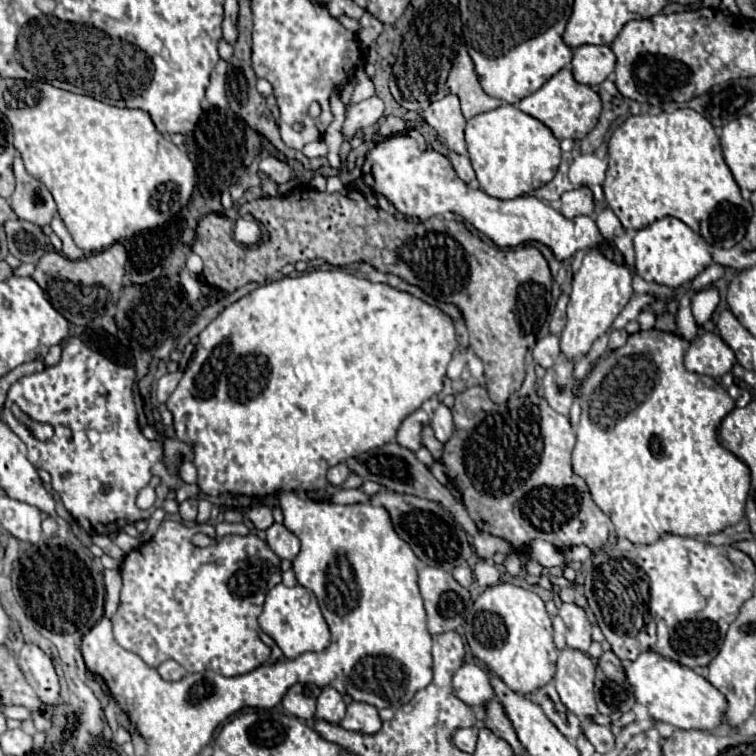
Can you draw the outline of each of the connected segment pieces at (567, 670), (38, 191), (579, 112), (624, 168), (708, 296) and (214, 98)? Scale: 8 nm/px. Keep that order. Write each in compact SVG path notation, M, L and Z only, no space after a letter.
M565 647L557 659L557 673L553 677L563 705L579 719L597 715L595 705L595 663L583 651Z
M19 155L13 161L13 171L17 177L17 189L11 195L9 205L13 207L15 215L23 221L37 223L39 227L49 225L53 215L57 213L51 193L45 189L43 183L39 183L25 171L23 159Z
M563 67L559 73L555 73L539 91L527 95L521 99L519 109L535 119L539 119L543 125L551 129L551 133L561 139L583 139L597 123L597 117L601 113L601 99L599 95L589 87L581 85L573 79L573 73L569 67Z
M677 109L672 113L662 111L657 115L633 115L621 127L617 127L609 139L609 169L603 183L607 207L617 215L625 229L643 229L667 215L681 219L693 231L697 231L707 243L715 247L733 247L745 237L753 207L741 197L741 191L727 171L721 155L719 137L713 125L693 109Z
M707 287L701 289L697 293L693 293L691 297L691 307L693 307L693 317L697 321L697 325L703 325L711 319L713 311L719 305L719 291L715 287Z
M219 59L219 63L215 65L215 69L211 71L211 83L205 91L205 97L211 105L215 107L225 107L227 105L227 97L225 97L225 73L227 73L227 63L223 59Z

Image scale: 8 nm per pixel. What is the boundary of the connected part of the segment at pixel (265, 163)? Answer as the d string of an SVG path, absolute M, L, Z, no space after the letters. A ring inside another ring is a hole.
M267 157L259 163L259 171L265 173L271 181L275 181L277 185L283 185L291 179L291 167L275 157Z

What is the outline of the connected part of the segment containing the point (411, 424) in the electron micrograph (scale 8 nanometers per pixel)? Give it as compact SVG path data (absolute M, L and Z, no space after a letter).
M423 409L413 411L409 417L403 419L399 431L397 431L397 443L405 449L417 451L421 447L421 429L429 423L429 417Z

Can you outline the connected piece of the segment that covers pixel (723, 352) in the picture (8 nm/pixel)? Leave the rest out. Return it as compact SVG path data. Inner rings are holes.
M701 331L685 353L685 369L709 377L723 377L735 365L735 355L729 345L715 333Z

